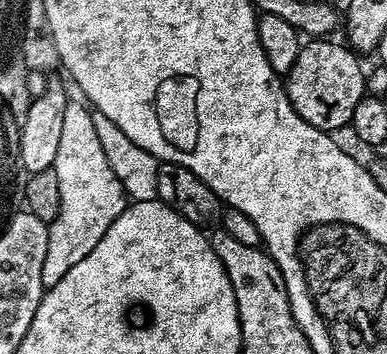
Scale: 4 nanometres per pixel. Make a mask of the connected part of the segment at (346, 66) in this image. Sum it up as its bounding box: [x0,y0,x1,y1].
[284,38,366,133]

